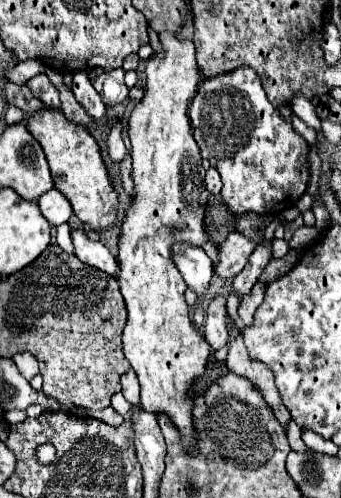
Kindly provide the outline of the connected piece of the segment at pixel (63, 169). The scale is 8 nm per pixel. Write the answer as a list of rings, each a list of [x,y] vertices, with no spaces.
[[[47,107],[35,111],[35,115],[29,115],[25,127],[43,147],[43,153],[47,155],[47,163],[51,167],[55,189],[69,199],[73,213],[95,231],[111,227],[117,215],[117,193],[107,177],[99,145],[89,135],[89,131],[83,125],[71,123],[61,113],[61,109],[47,109]]]

